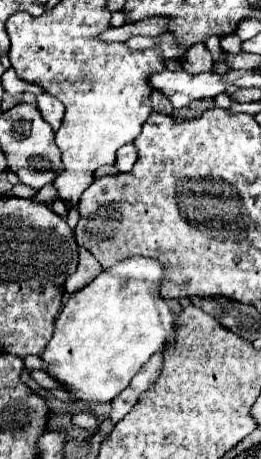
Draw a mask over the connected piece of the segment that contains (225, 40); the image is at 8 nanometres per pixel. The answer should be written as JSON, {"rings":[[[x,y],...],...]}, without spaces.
{"rings":[[[233,32],[233,34],[227,34],[227,36],[221,36],[221,48],[225,52],[231,52],[231,54],[239,54],[241,52],[241,38]]]}

